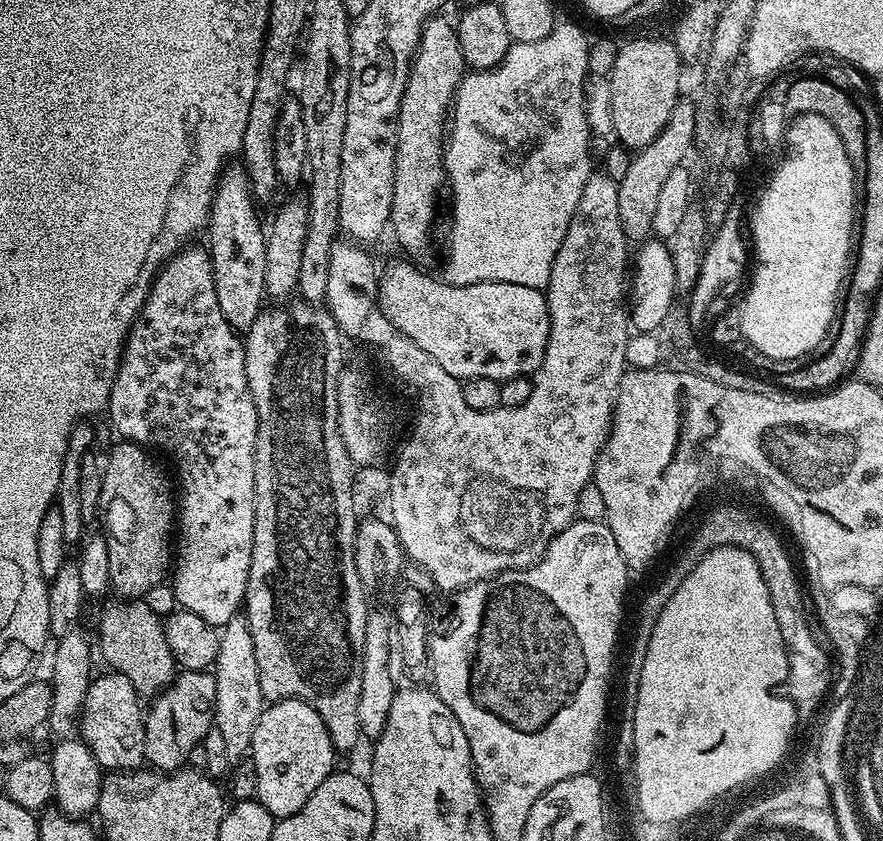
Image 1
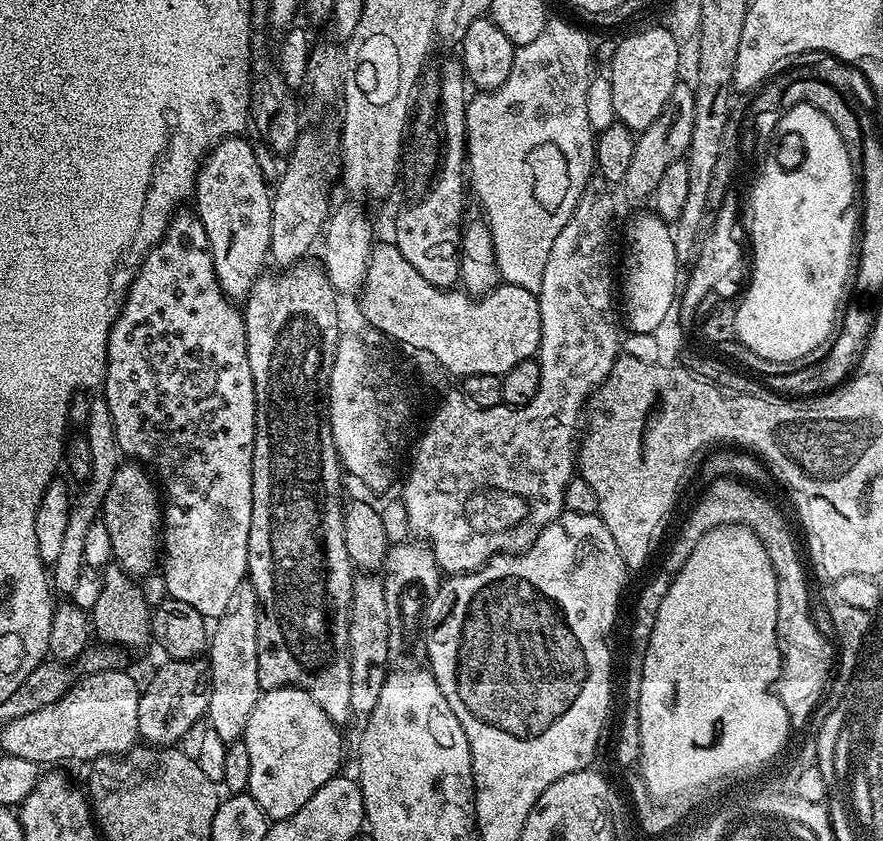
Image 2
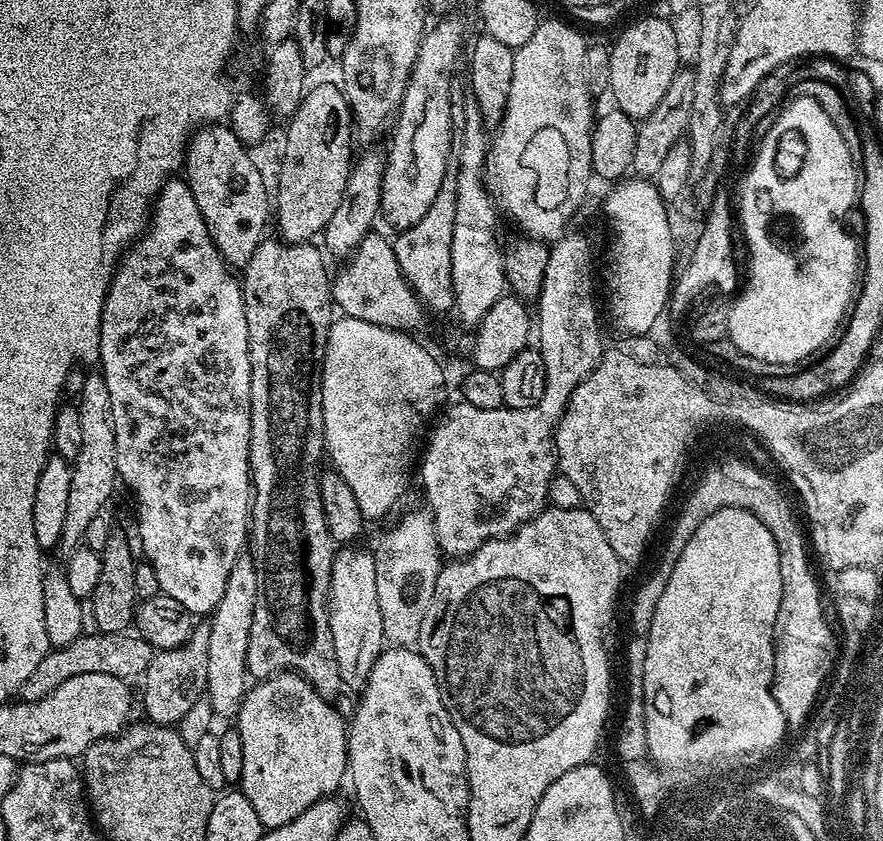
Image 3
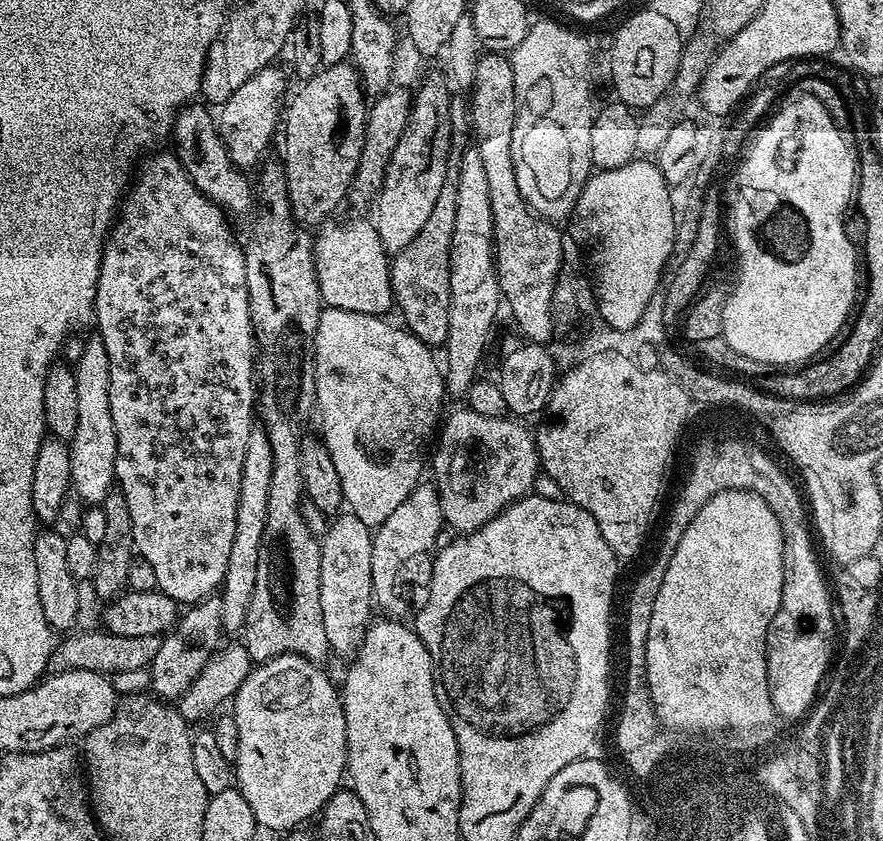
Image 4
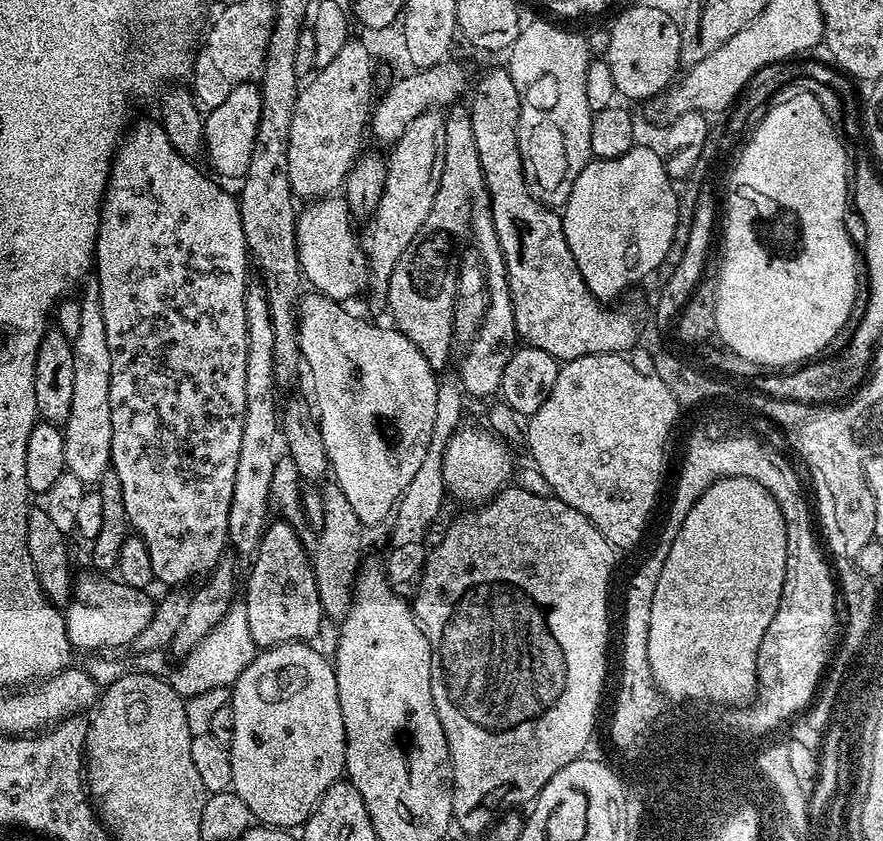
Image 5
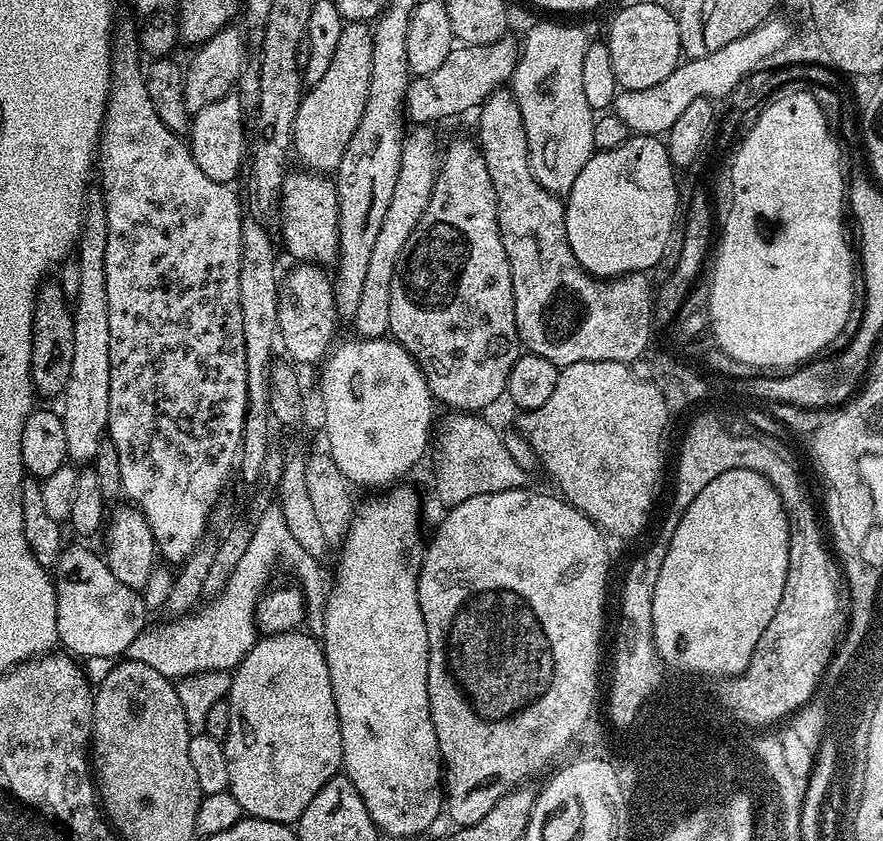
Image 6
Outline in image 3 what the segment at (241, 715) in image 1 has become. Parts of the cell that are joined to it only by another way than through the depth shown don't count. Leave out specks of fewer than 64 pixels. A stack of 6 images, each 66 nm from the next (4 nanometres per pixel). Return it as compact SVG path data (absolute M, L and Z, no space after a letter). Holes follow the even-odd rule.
M248 554L240 555L230 570L222 602L212 613L208 624L211 632L207 650L206 698L215 715L220 718L235 717L240 711L241 702L247 696L246 650L249 648L250 627L253 622L254 606L257 604L259 585L255 559Z

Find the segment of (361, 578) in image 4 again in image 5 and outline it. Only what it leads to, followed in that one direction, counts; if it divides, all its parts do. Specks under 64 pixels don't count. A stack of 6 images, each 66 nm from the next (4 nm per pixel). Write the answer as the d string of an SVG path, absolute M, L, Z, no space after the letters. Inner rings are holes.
M335 482L325 483L324 486L324 490L319 493L324 511L324 524L318 528L320 541L316 544L316 552L314 548L311 561L314 578L318 582L318 598L322 602L325 617L329 621L340 622L352 605L358 573L362 568L360 555L364 552L365 529L358 514L354 514L352 500L346 498L346 494L342 494L340 487Z

